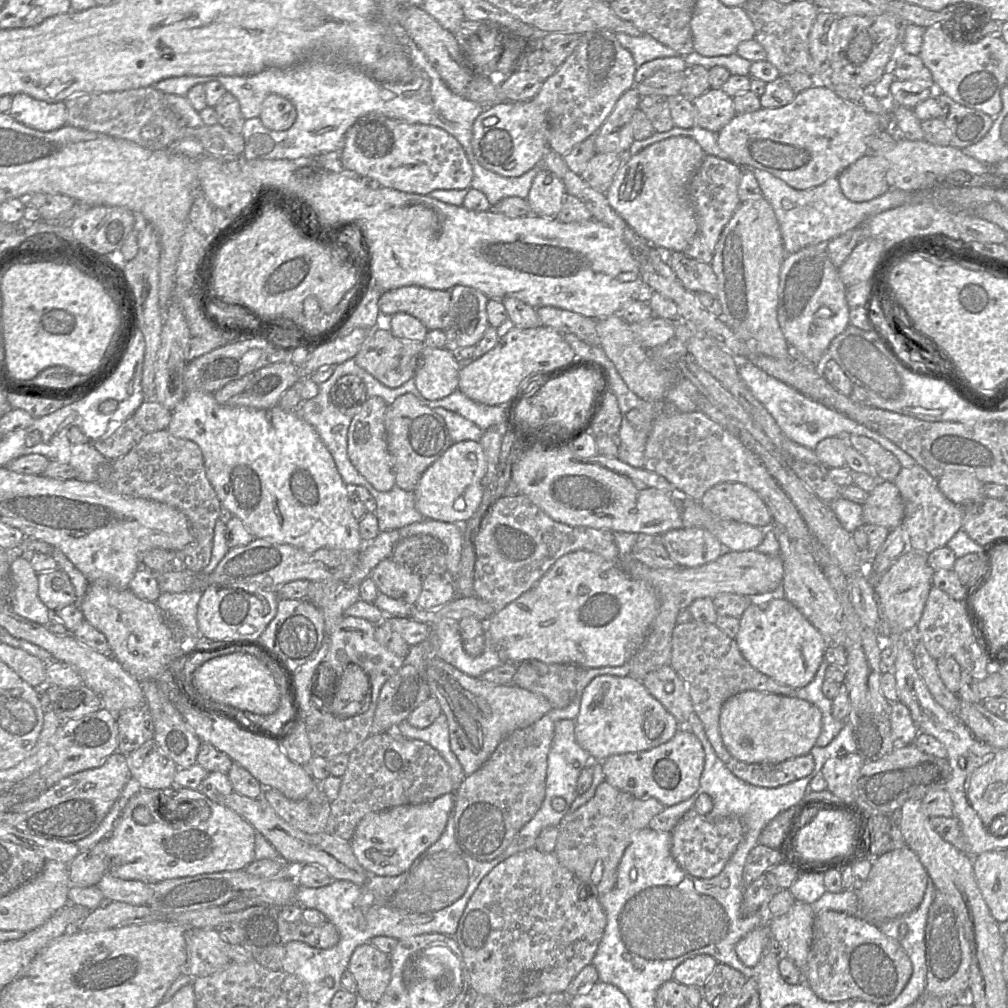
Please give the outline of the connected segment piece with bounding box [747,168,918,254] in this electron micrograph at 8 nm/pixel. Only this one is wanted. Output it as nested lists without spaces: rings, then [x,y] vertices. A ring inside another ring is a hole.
[[[747,168],[751,170],[759,184],[763,197],[770,203],[776,219],[778,221],[781,236],[784,244],[784,248],[787,254],[793,254],[805,248],[807,246],[823,245],[837,236],[857,227],[864,223],[864,221],[871,216],[879,214],[883,211],[896,208],[898,206],[918,203],[912,201],[912,194],[915,192],[908,192],[900,189],[890,188],[884,194],[866,202],[855,203],[848,200],[842,193],[838,181],[838,177],[829,178],[819,186],[806,189],[797,190],[789,186],[783,180],[775,177],[767,171],[763,171],[756,168]],[[788,200],[791,203],[790,209],[783,207],[783,201]]]

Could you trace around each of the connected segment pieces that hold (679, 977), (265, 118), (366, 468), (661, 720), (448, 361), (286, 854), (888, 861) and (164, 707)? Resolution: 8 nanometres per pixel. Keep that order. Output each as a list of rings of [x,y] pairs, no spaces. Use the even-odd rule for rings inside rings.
[[[708,954],[697,955],[680,963],[673,972],[673,979],[702,989],[717,964],[717,960]]]
[[[270,94],[264,99],[259,115],[263,125],[274,131],[289,129],[296,117],[297,111],[294,104],[278,94]]]
[[[381,397],[367,398],[353,416],[347,433],[347,454],[351,463],[376,490],[381,492],[387,492],[396,485],[384,424],[387,407],[388,405]]]
[[[599,675],[584,689],[575,719],[575,739],[593,761],[612,755],[641,752],[668,742],[678,731],[677,719],[643,685],[628,675]]]
[[[424,346],[416,369],[416,388],[427,400],[439,400],[458,390],[461,365],[446,347]]]
[[[232,792],[223,799],[223,803],[221,804],[236,812],[249,822],[257,833],[263,835],[275,848],[283,862],[318,865],[333,880],[347,880],[355,884],[363,884],[369,876],[355,857],[350,842],[342,841],[327,832],[308,834],[291,826],[280,818],[262,797],[248,798]]]
[[[904,846],[887,852],[877,858],[870,859],[872,859],[871,871],[862,887],[856,891],[859,897],[858,918],[878,925],[884,921],[906,915],[918,908],[923,900],[928,885],[928,874],[917,855],[907,846]]]
[[[145,680],[140,684],[154,725],[153,739],[161,752],[178,768],[196,764],[201,740],[165,698],[155,681]]]

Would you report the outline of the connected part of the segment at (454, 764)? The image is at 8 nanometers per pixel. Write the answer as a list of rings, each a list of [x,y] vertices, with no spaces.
[[[440,714],[430,726],[424,729],[415,728],[406,720],[398,726],[402,735],[408,740],[423,741],[440,753],[450,767],[453,780],[453,793],[455,793],[465,779],[466,774],[450,748],[449,726],[445,714]]]

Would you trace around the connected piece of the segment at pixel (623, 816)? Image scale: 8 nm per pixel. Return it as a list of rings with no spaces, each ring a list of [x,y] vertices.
[[[603,782],[587,803],[568,812],[560,821],[553,853],[564,867],[600,897],[614,888],[618,866],[632,834],[647,828],[650,820],[664,807],[654,798],[639,799]]]

